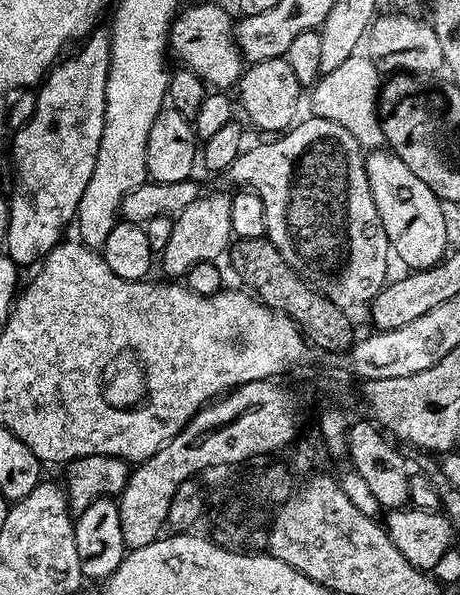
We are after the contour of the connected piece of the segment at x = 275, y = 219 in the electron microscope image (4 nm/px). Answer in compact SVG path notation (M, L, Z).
M314 116L307 117L306 122L298 121L292 128L284 131L280 136L273 136L270 142L261 142L258 146L242 149L241 154L231 164L227 171L227 177L234 182L234 187L248 188L253 190L263 200L263 212L267 212L267 228L265 229L269 241L279 248L283 260L291 264L291 268L296 274L300 274L314 290L328 296L331 301L339 307L350 308L372 302L382 286L385 285L389 274L389 258L391 259L391 243L383 224L379 220L379 212L375 208L375 200L371 196L371 184L367 180L365 171L365 154L363 147L357 142L355 136L350 133L350 129L341 123L335 123L331 120L321 119Z

